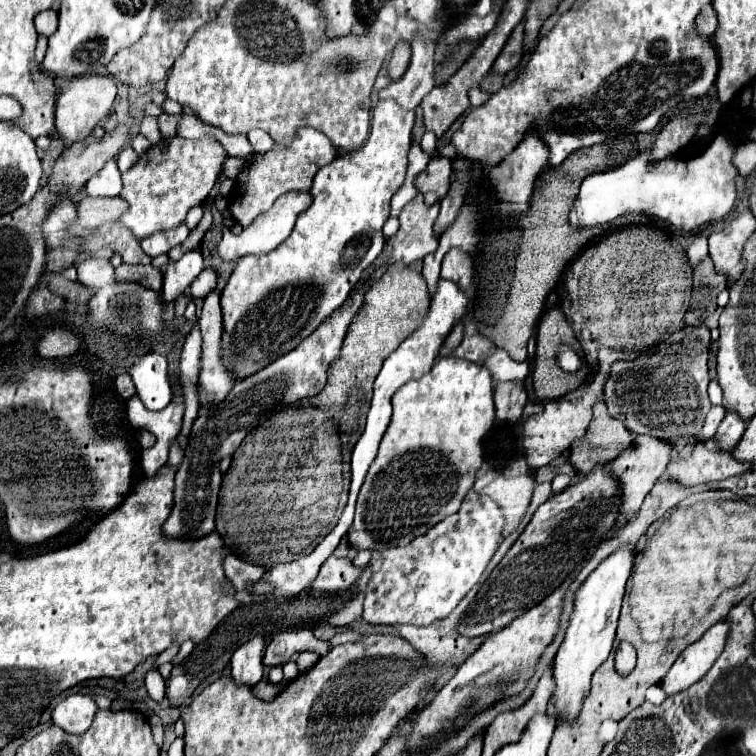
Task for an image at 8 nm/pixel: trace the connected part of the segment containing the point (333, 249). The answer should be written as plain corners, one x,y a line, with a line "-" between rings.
393,99
379,101
371,113
371,131
367,141
359,149
335,157
333,163
317,171
311,187
313,205
297,219
291,235
265,257
243,257
237,261
235,271
221,291
225,327
223,357
225,365
235,371
237,377
245,379
257,373
307,339
337,307
341,307
341,303
345,303
363,269
381,253
385,243
381,229
389,217
389,201
405,179
413,123
413,111
405,111

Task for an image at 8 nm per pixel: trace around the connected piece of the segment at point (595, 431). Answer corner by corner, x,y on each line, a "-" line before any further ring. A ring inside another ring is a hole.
603,399
593,405
593,419
589,423
589,431
573,443
569,461
575,471
589,473
597,463
613,461
623,449
631,443
631,433
627,427
613,419
607,413

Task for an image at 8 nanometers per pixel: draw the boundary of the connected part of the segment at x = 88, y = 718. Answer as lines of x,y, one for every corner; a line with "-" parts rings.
69,695
63,699
51,713
51,719
57,727
67,733
85,733
95,717
97,705
87,695

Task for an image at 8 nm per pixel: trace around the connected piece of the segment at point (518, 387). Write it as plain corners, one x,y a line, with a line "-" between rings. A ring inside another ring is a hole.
523,381
517,383
497,383
495,385
495,409
497,419
503,423
515,423
523,415
527,393

